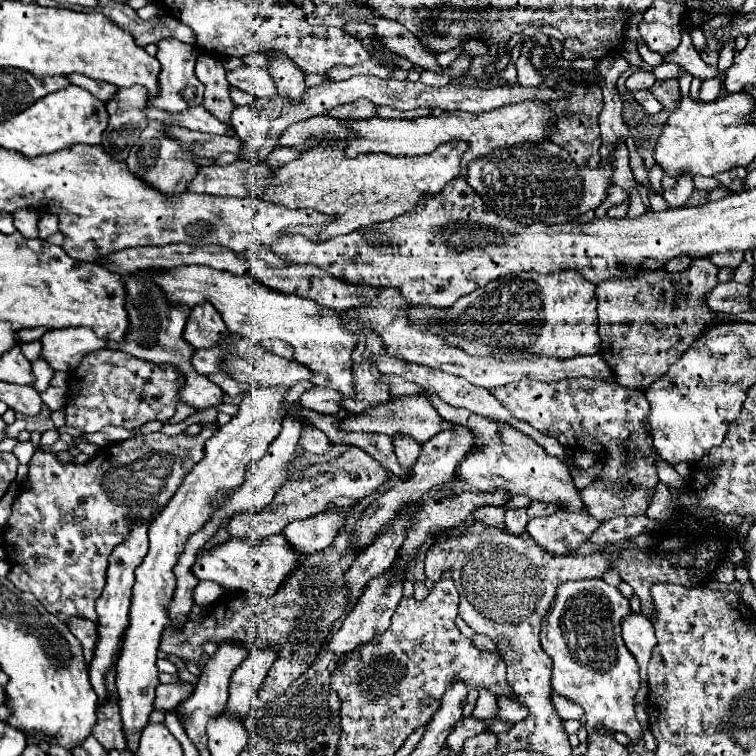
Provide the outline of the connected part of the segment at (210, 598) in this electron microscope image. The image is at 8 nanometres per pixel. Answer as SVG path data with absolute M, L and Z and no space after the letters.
M199 581L193 590L193 600L196 605L209 606L217 602L225 593L225 590L212 581Z

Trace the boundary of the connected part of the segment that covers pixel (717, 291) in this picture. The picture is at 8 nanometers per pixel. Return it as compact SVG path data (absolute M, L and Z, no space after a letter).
M718 282L718 286L706 294L706 304L714 312L750 312L750 286L736 282Z

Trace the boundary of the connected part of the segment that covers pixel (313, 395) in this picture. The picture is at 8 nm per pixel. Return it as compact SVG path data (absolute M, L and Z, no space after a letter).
M318 386L300 396L300 404L304 408L320 412L320 414L334 414L334 412L342 410L340 408L342 400L344 400L344 396L340 392L336 392L332 388L318 388Z

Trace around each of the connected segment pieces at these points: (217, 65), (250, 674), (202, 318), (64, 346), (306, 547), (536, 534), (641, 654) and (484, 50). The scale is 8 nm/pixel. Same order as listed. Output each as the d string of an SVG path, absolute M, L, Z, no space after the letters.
M208 54L198 56L196 78L206 86L202 106L212 116L218 116L220 122L226 122L226 126L231 127L230 116L236 104L230 98L230 84L226 82L226 70L222 62Z
M266 646L264 650L250 652L244 662L234 670L230 680L230 698L228 698L228 714L246 718L246 714L252 710L252 700L272 666L272 662L278 658L278 652L272 646Z
M202 302L190 310L186 320L184 338L194 348L212 348L220 336L228 334L218 310L210 306L210 302Z
M62 328L50 330L42 336L42 358L54 370L70 372L78 366L82 356L106 348L106 340L98 338L90 328Z
M326 510L316 516L294 520L286 530L282 532L286 540L302 554L312 554L318 550L324 550L332 544L332 540L340 534L344 528L346 514L340 510Z
M558 510L546 518L530 518L526 532L556 556L570 554L578 544L588 540L600 526L586 510Z
M630 612L622 620L622 638L624 638L626 648L630 650L630 654L638 662L641 682L647 683L647 668L648 662L650 662L650 652L656 646L656 636L654 636L652 622L642 612L638 612L638 614Z
M470 38L464 46L464 52L468 52L470 56L482 56L482 54L488 54L488 50L490 50L490 46L482 38Z

